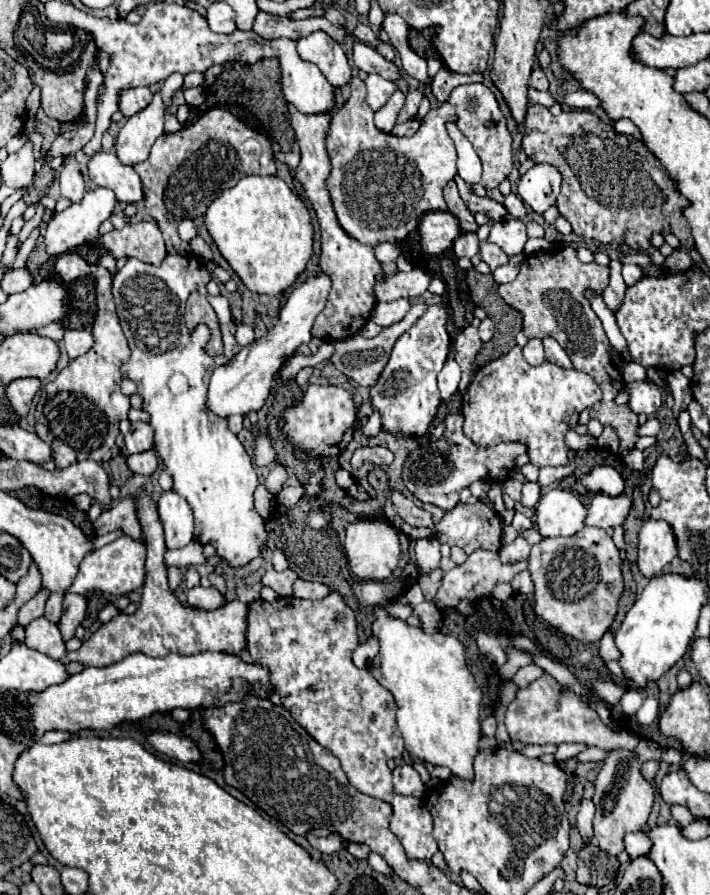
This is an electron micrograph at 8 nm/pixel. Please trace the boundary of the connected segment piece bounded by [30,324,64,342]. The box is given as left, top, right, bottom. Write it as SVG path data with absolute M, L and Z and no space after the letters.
M48 324L48 326L44 326L44 328L30 330L30 332L32 332L32 334L40 334L40 336L44 336L44 338L52 338L52 340L56 340L56 342L60 342L60 340L62 340L62 334L64 334L64 330L62 330L60 324Z

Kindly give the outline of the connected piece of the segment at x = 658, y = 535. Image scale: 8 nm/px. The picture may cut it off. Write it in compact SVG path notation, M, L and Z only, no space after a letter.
M646 520L638 534L636 566L642 576L660 576L676 558L676 542L672 528L664 520Z

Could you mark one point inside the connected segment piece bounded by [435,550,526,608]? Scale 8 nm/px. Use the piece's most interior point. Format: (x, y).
(483, 570)

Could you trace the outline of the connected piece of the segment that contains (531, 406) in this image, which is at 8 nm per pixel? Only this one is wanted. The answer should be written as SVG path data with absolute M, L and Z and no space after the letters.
M515 346L504 356L478 368L472 382L464 392L464 432L482 446L494 446L504 440L524 442L528 446L528 458L534 466L562 466L568 462L568 446L564 442L570 430L570 416L592 406L600 398L600 388L596 382L578 370L564 370L552 362L542 362L540 366L530 366L524 360L522 349Z

